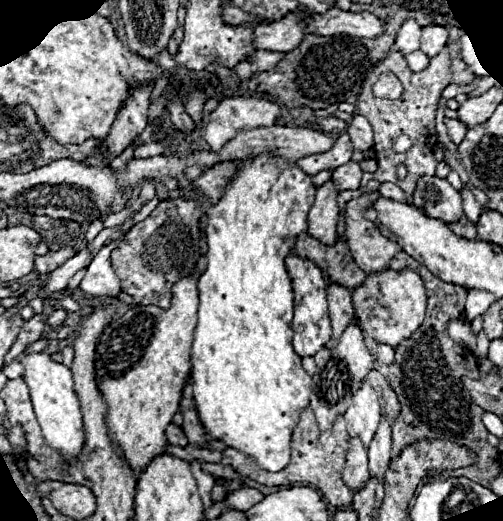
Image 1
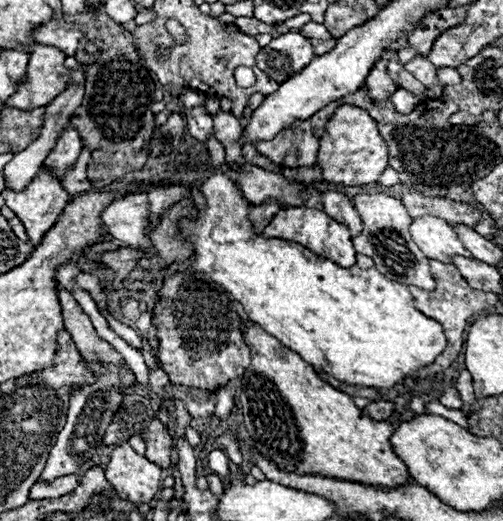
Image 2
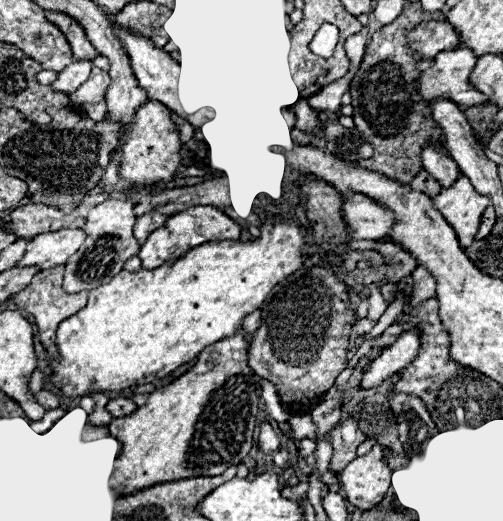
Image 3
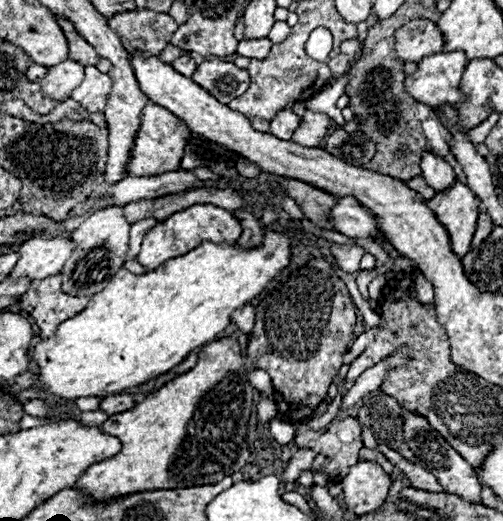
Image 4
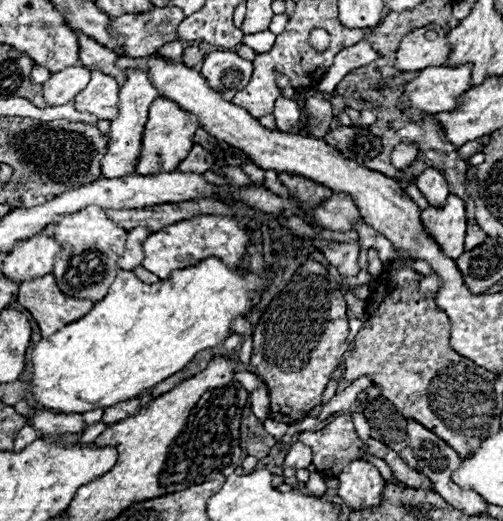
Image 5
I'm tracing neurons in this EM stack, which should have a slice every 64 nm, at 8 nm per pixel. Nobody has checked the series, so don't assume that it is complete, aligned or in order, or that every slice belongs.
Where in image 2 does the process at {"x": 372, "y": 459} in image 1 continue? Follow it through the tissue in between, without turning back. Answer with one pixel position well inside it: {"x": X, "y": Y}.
{"x": 481, "y": 249}

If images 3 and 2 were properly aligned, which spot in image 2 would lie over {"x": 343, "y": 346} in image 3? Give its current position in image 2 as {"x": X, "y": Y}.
{"x": 158, "y": 340}

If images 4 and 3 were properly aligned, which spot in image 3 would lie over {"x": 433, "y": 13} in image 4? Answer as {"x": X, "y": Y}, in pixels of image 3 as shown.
{"x": 438, "y": 14}

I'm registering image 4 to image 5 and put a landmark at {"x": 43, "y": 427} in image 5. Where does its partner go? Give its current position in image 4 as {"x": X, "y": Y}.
{"x": 41, "y": 417}

